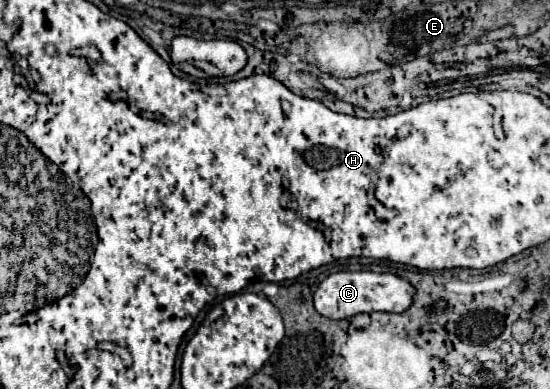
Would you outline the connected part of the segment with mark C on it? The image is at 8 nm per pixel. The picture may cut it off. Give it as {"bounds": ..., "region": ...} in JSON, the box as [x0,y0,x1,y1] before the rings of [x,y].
{"bounds":[315,272,415,318],"region":[[[335,272],[327,276],[315,292],[315,310],[327,318],[349,318],[361,312],[405,312],[413,304],[415,288],[397,274],[375,272]]]}

